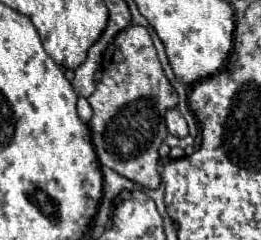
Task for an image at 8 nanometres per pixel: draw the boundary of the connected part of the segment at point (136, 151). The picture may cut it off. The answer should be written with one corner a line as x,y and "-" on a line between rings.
125,27
117,33
111,47
111,55
103,55
103,79
97,83
97,91
87,99
93,107
89,129
95,153
101,165
145,189
157,189
161,183
157,173
157,149
167,137
165,111
177,107
177,93
161,69
153,41
145,27

